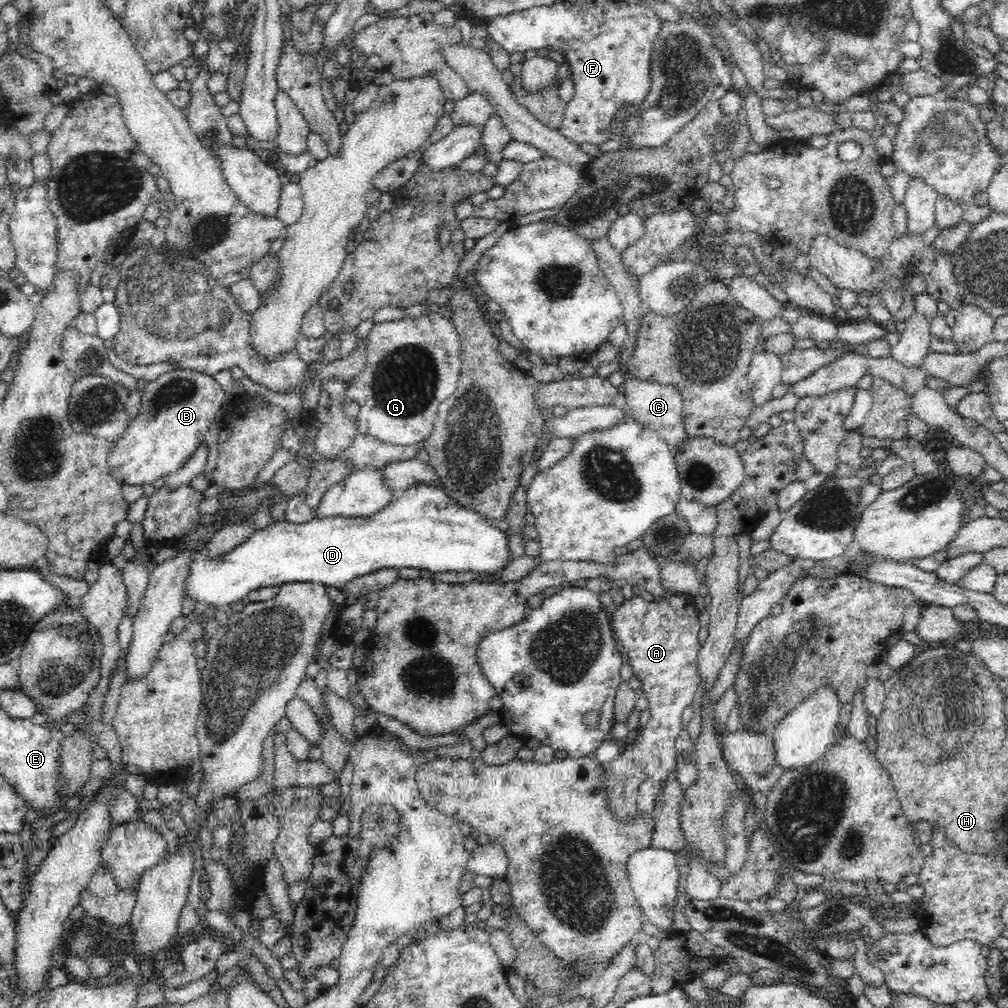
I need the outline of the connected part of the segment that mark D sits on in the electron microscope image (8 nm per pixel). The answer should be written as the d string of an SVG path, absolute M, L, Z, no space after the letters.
M414 484L410 486L408 490L405 490L399 499L392 500L389 505L386 505L382 510L379 510L377 514L369 516L368 518L344 518L344 517L330 517L322 519L311 519L306 523L294 524L292 522L283 521L267 525L260 530L254 530L250 535L250 538L240 544L238 548L232 550L232 552L226 554L224 557L211 558L206 550L200 550L194 554L192 563L190 566L190 572L188 572L188 578L186 578L186 584L184 584L183 597L188 595L192 599L196 599L197 604L206 603L206 605L216 605L221 608L223 605L230 606L232 602L239 601L244 595L247 595L251 590L267 587L267 586L280 586L281 584L288 582L316 582L318 584L334 586L338 590L342 591L342 588L354 578L364 576L364 574L372 574L372 572L378 572L378 570L384 570L388 568L401 569L401 568L418 568L418 570L430 570L434 572L478 572L478 574L498 574L500 570L504 570L510 562L512 562L512 555L510 555L510 543L508 543L508 536L504 531L495 528L494 522L484 516L483 514L476 513L468 507L459 505L456 501L453 501L439 486L430 486L429 484Z

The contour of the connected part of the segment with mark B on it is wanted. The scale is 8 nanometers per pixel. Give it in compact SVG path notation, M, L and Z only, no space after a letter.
M175 369L148 381L142 390L140 414L127 422L107 454L108 473L128 486L154 484L158 478L178 473L195 450L201 448L200 441L210 424L224 412L224 394L214 378L193 369Z

